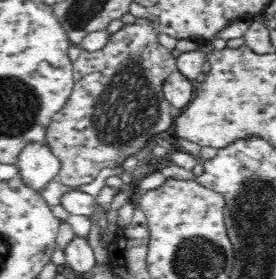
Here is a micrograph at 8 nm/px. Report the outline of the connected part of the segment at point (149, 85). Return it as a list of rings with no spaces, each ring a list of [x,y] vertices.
[[[138,18],[138,24],[126,26],[113,33],[110,43],[100,51],[82,49],[73,62],[74,85],[72,93],[57,111],[45,131],[46,144],[61,163],[56,180],[68,186],[80,186],[95,180],[104,168],[121,167],[124,161],[146,146],[150,137],[166,131],[172,125],[174,107],[163,96],[165,79],[177,68],[167,48],[158,42],[158,31],[152,21]]]

